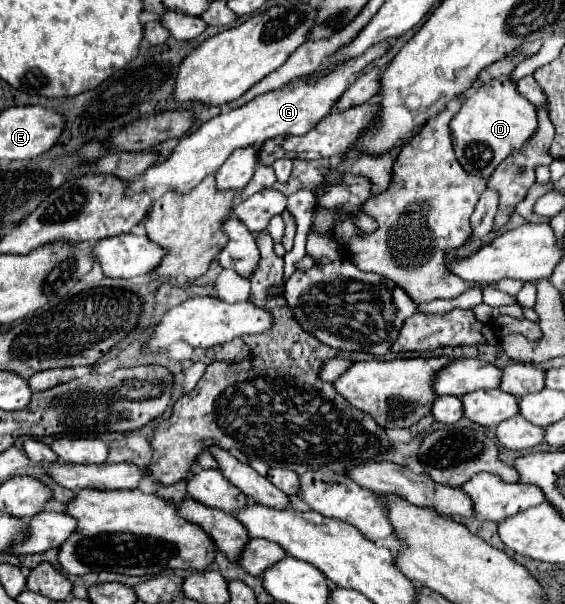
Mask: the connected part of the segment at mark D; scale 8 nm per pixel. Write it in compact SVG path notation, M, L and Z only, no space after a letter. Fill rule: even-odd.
M492 78L462 102L462 108L450 122L450 134L462 168L470 174L490 178L506 156L522 148L536 126L536 108L518 94L516 82L510 78Z

